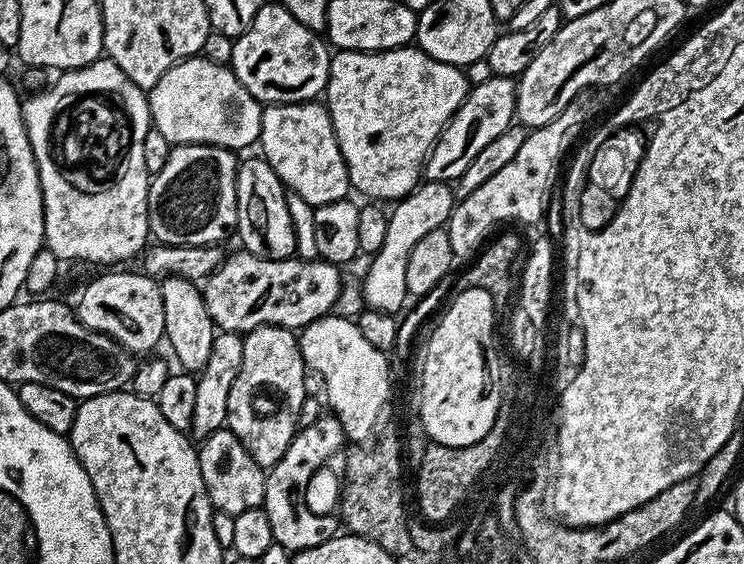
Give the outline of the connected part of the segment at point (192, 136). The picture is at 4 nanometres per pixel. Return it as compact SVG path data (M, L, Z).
M203 55L180 60L152 88L147 89L151 127L157 128L169 144L213 144L241 150L260 139L262 105L238 82L231 67L205 60Z

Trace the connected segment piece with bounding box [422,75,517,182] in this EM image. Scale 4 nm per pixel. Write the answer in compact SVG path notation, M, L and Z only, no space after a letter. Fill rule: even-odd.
M493 76L490 82L473 84L469 87L468 96L458 106L456 113L450 118L444 132L436 139L436 144L424 161L422 173L425 181L443 180L454 182L474 162L479 154L502 130L506 130L516 120L516 85L517 81L511 76Z

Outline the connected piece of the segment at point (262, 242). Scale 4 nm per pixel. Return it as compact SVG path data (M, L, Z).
M262 158L256 160L241 159L236 174L236 226L235 235L240 235L243 251L267 260L291 260L296 256L294 226L290 222L290 210L286 210L286 189L278 174Z

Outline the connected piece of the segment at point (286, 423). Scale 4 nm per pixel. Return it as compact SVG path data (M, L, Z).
M267 324L244 336L242 366L238 378L234 378L234 386L230 386L230 402L226 402L226 427L262 469L274 467L296 436L306 395L304 376L306 365L293 329Z

